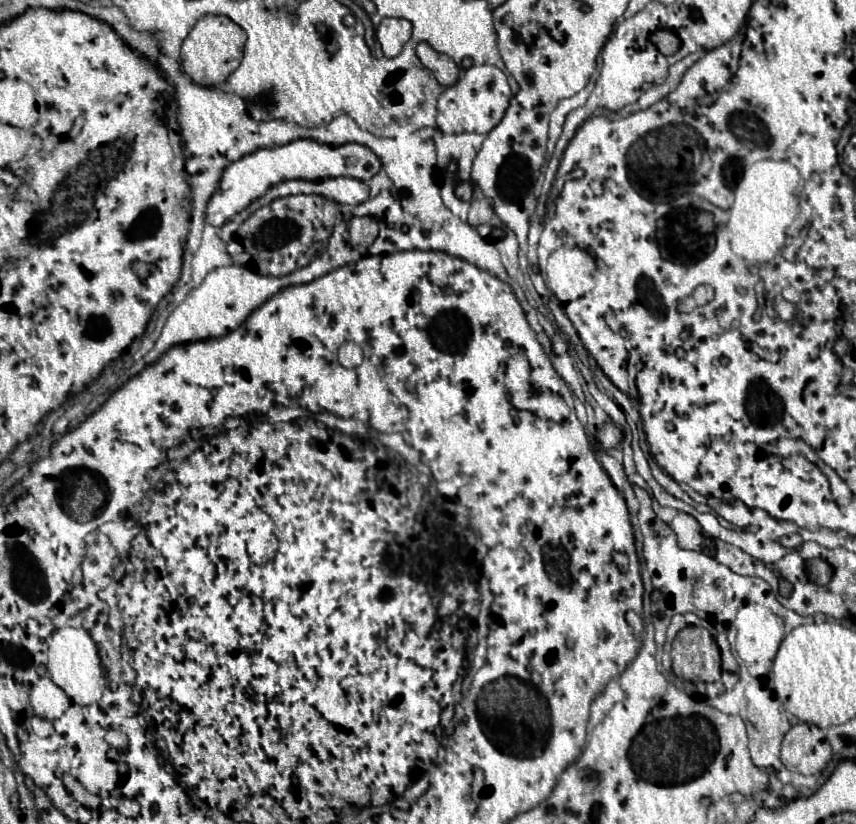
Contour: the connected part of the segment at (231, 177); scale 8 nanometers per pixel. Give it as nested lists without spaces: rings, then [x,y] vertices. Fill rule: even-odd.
[[[311,138],[293,140],[283,146],[273,148],[259,148],[253,154],[243,156],[241,160],[229,164],[221,176],[217,192],[211,196],[207,204],[207,222],[213,226],[223,226],[231,216],[245,210],[253,200],[263,196],[273,184],[283,180],[321,180],[321,178],[337,178],[337,176],[351,176],[357,180],[371,180],[381,170],[381,160],[373,150],[361,144],[321,144]],[[347,158],[355,158],[355,166],[347,166]]]

